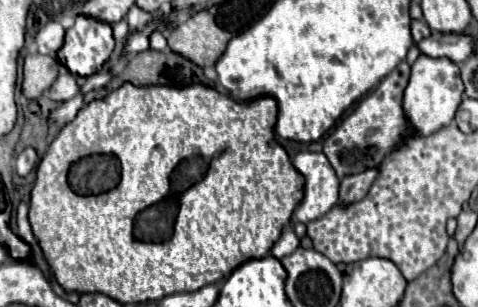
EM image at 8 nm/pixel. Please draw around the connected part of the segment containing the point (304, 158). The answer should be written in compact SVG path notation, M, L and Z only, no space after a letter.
M300 152L292 164L304 176L304 198L296 206L294 218L304 224L318 220L338 202L336 172L322 152Z

